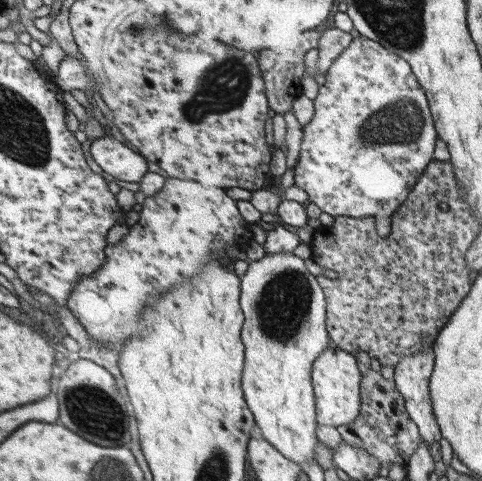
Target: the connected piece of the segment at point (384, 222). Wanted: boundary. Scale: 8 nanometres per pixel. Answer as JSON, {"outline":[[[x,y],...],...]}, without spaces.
{"outline":[[[365,36],[353,38],[353,41],[342,51],[342,54],[327,70],[325,75],[325,83],[319,86],[319,93],[313,100],[315,113],[312,121],[302,129],[304,136],[301,143],[299,160],[295,167],[294,182],[297,187],[308,193],[308,202],[314,203],[322,212],[330,214],[330,216],[350,216],[354,218],[372,217],[377,221],[376,231],[382,232],[382,236],[390,234],[390,224],[393,213],[401,206],[409,197],[409,193],[413,191],[413,187],[420,180],[421,174],[425,168],[433,163],[436,155],[437,140],[440,134],[436,130],[436,122],[433,120],[432,110],[429,108],[428,95],[425,89],[421,87],[420,82],[416,82],[416,75],[413,73],[412,66],[409,61],[402,57],[399,53],[395,53],[391,49],[387,49],[378,41],[370,40]]]}

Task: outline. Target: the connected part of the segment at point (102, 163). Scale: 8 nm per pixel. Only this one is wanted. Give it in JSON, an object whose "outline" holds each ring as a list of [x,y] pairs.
{"outline":[[[104,136],[89,144],[93,160],[111,179],[140,183],[148,172],[146,160],[116,139]]]}

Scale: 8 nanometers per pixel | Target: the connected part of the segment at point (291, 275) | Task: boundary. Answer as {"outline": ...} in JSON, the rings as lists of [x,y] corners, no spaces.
{"outline":[[[266,254],[261,260],[250,262],[242,276],[242,310],[246,316],[242,328],[242,342],[246,360],[241,378],[244,400],[252,408],[259,428],[259,436],[275,445],[286,457],[298,464],[315,459],[317,439],[316,400],[314,400],[311,374],[316,358],[328,346],[326,332],[326,300],[316,278],[306,270],[302,258],[294,254]]]}

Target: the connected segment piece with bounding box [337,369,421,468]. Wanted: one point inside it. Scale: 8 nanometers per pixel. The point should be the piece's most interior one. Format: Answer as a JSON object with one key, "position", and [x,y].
{"position":[383,428]}

